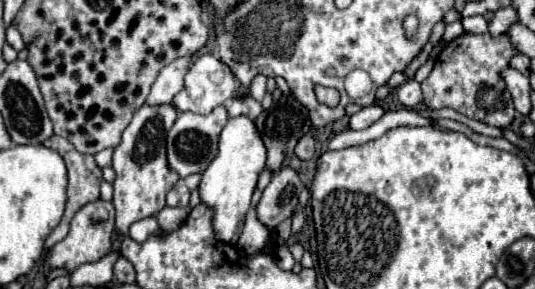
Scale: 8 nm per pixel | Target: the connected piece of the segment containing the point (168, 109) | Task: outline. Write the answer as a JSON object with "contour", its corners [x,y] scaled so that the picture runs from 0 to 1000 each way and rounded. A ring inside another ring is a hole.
{"contour":[[[267,363],[252,384],[249,419],[230,460],[226,495],[215,509],[211,564],[215,626],[211,626],[211,716],[215,716],[215,792],[226,813],[237,813],[245,772],[271,751],[293,744],[308,716],[312,661],[335,626],[335,606],[316,585],[308,529],[308,474],[320,433],[331,412],[323,363]]]}

